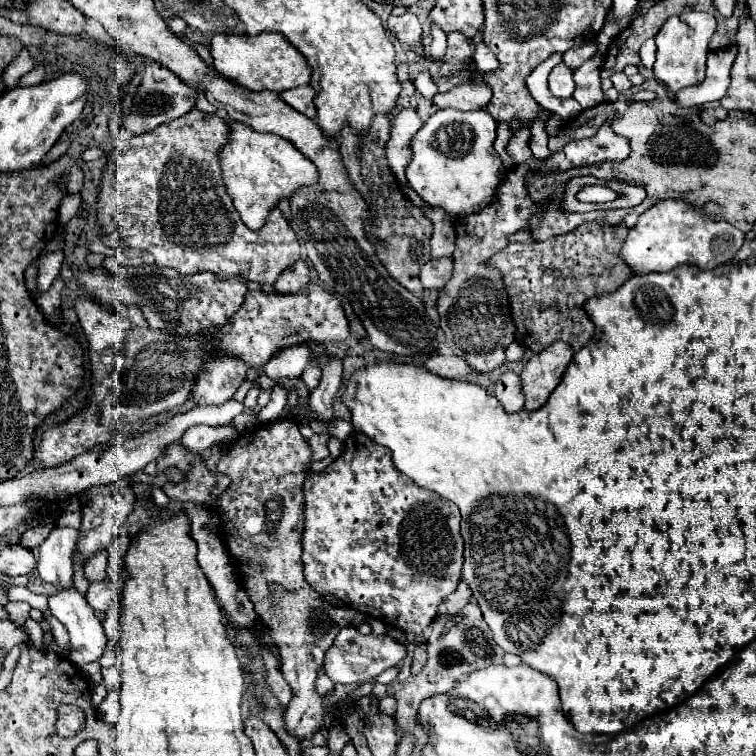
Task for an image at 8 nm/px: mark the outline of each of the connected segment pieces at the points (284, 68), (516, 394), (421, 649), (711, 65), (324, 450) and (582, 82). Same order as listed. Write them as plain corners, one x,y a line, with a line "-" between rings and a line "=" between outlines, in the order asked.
220,33
212,39
210,53
214,57
216,73
250,91
286,91
298,85
310,85
312,79
312,69
308,69
302,53
296,51
282,33
260,33
256,37
=
506,371
500,375
494,395
508,413
516,413
524,409
524,393
520,389
520,375
514,371
=
418,641
416,645
414,645
414,659
412,659
412,673
416,675
420,669
422,669
422,665
426,663
426,643
424,641
=
726,47
720,51
708,53
706,63
706,77
700,85
682,89
676,95
678,105
704,105
712,101
720,101
726,95
726,89
730,85
730,69
736,59
738,49
=
324,431
324,433
314,435
314,437
308,439
308,445
310,445
310,449
312,449
312,463
314,463
314,461
320,461
320,459
324,459
324,457
330,455
330,453
328,453
328,447
326,447
326,443
328,443
330,437
332,437
330,431
=
594,57
592,61
586,61
574,71
574,99
580,103
582,109
590,109
604,103
604,93
600,89
600,65
602,57

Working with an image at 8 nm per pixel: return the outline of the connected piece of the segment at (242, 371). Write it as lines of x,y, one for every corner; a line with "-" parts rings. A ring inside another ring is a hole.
212,357
204,373
198,377
196,387
192,391
192,397
198,401
198,405
206,403
224,403
232,399
240,383
246,379
248,365
234,357

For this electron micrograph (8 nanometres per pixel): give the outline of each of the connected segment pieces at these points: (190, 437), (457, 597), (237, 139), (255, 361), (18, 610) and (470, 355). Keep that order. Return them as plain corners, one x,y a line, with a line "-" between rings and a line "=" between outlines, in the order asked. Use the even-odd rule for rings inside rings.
198,425
198,427
186,429
186,433
182,435
180,443
182,443
182,447
186,447
192,453
202,453
202,451
210,449
214,443
232,441
236,437
238,437
238,431
232,425
226,425
226,427
206,427
206,425
=
462,581
462,583
456,587
456,591
454,591
454,593
450,593
448,597
444,597
444,603
440,605
438,613
440,613
440,615
458,613
458,611
460,611
460,609
470,601
470,595
472,595
472,591
470,591
468,583
466,583
466,581
=
228,121
228,143
220,149
220,169
228,195
232,197
236,211
250,229
260,229
272,207
282,197
292,197
292,193
302,185
314,185
318,179
318,169
304,157
290,141
276,137
274,133
256,133
250,125
240,121
=
308,283
296,293
248,291
244,295
244,305
232,315
232,325
228,325
224,333
220,333
220,349
224,349
224,353
232,353
234,357
244,357
244,361
252,369
258,369
258,375
262,375
266,363
276,351
282,351
292,345
302,345
302,343
340,343
340,341
346,341
348,337
350,337
350,327
348,327
348,319
342,309
342,303
332,293
324,291
320,285
=
16,601
16,603
10,603
8,607
6,607
6,611
12,615
10,619
12,621
16,621
18,625
24,625
24,621
30,617
30,605
28,603
22,603
22,601
=
534,161
516,165
508,171
504,183
498,187
498,201
488,205
476,215
462,217
454,223
456,227
456,251
454,251
454,275
440,293
438,311
440,327
446,335
446,341
454,355
464,357
464,361
476,373
492,373
504,361
504,349
514,341
514,323
508,309
508,295
502,287
500,273
492,267
486,267
484,261
502,251
508,245
508,235
528,227
528,217
534,215
540,207
530,199
526,191
526,177
534,169

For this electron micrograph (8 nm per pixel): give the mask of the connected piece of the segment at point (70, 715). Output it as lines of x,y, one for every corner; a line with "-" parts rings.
62,705
58,709
58,721
56,721
56,729
62,737
70,737
76,731
80,731
84,727
84,711
74,707
74,705

